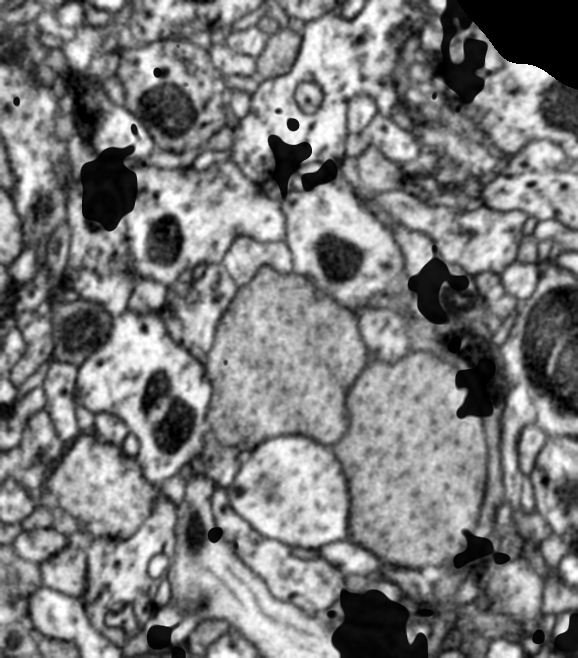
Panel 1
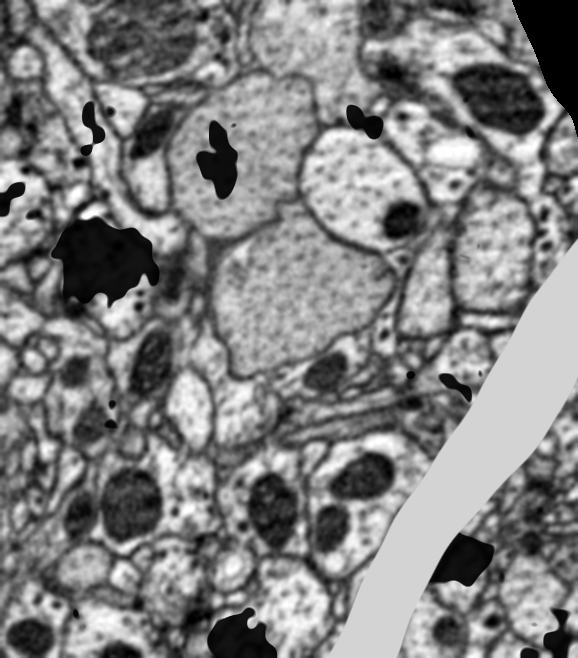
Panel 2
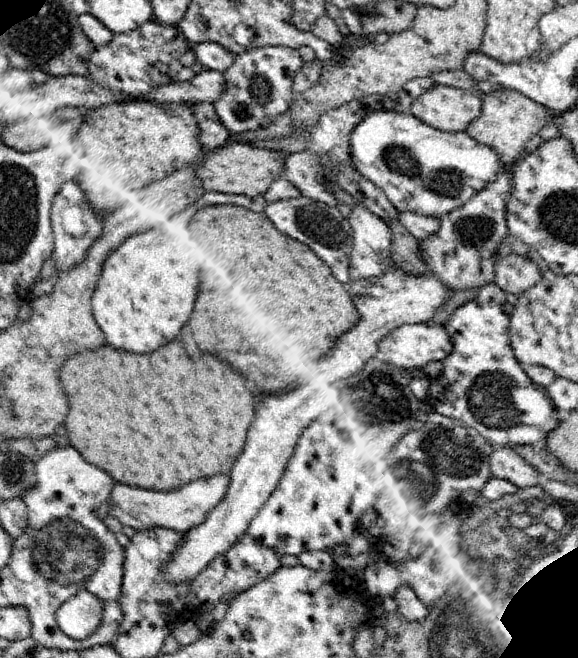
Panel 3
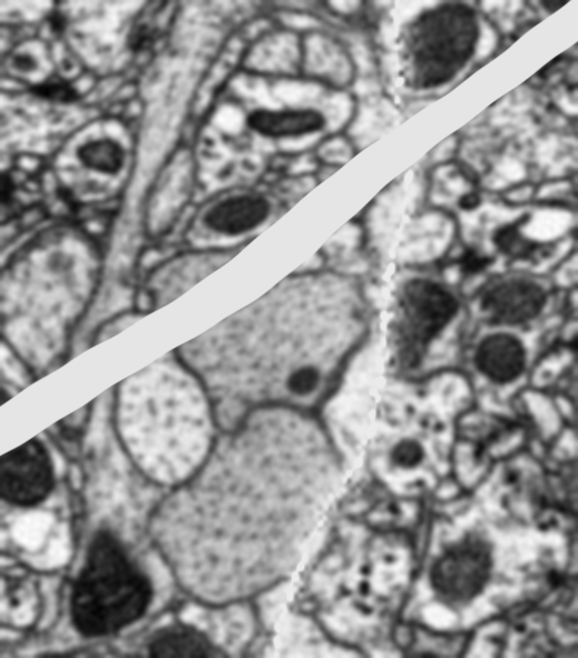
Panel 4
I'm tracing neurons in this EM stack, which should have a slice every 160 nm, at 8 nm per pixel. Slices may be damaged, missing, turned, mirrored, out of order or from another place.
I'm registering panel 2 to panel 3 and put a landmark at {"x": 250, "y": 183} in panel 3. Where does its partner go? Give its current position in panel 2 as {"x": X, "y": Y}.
{"x": 402, "y": 326}

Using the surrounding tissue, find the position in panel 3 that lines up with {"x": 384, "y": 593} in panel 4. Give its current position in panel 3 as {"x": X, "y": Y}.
{"x": 189, "y": 593}

